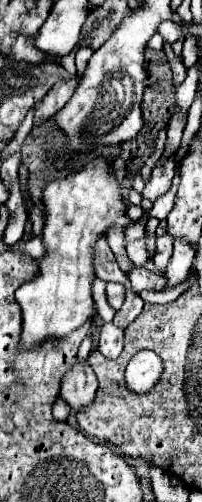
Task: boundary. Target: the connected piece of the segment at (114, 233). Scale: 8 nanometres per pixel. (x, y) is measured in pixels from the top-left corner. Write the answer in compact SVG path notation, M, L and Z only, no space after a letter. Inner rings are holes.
M111 226L109 228L109 232L107 232L107 242L109 242L109 246L111 246L111 250L115 252L115 256L117 256L117 262L119 262L119 266L121 266L121 270L127 274L129 270L131 270L131 262L127 260L127 254L125 254L125 234L123 234L123 226Z

